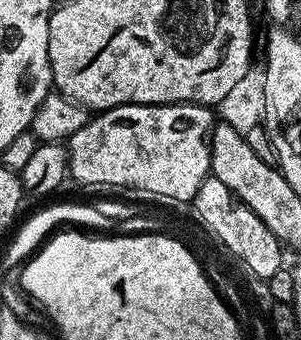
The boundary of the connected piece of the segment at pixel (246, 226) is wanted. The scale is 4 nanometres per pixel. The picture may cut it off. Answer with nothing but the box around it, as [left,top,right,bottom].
[192,176,283,280]

